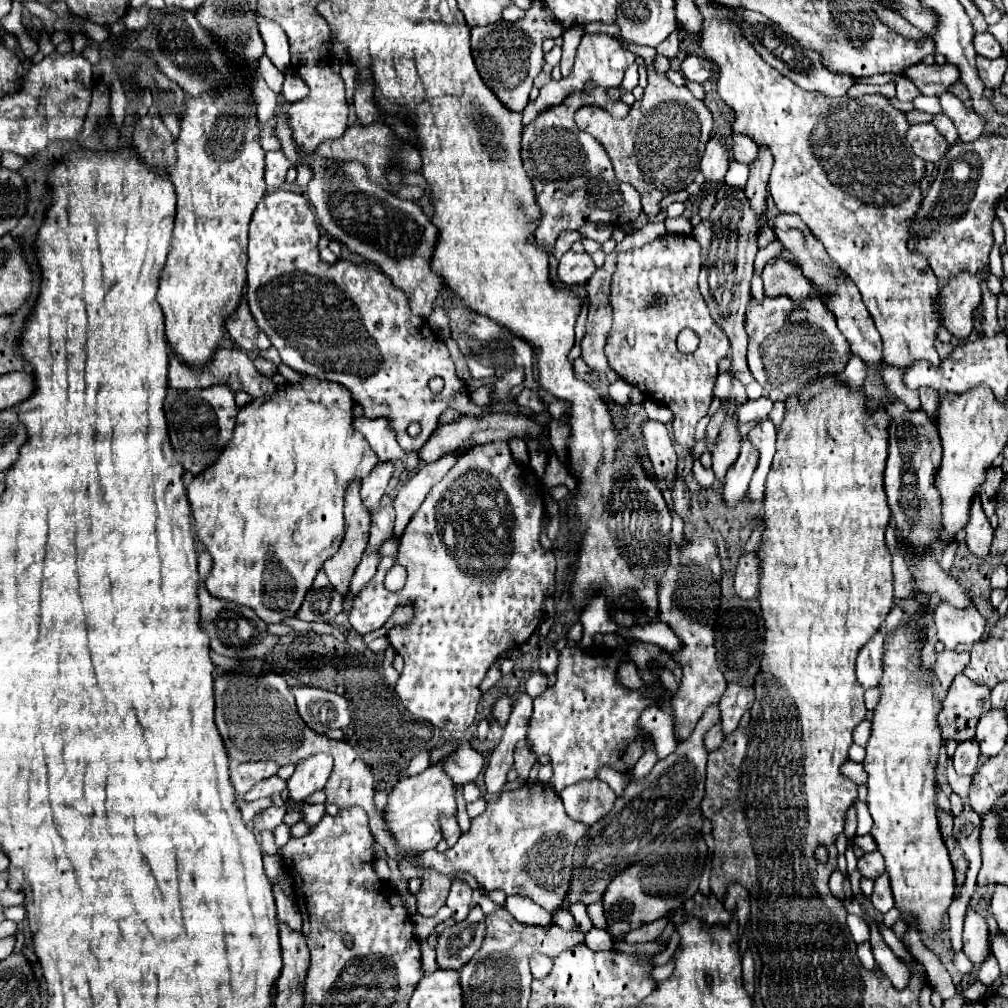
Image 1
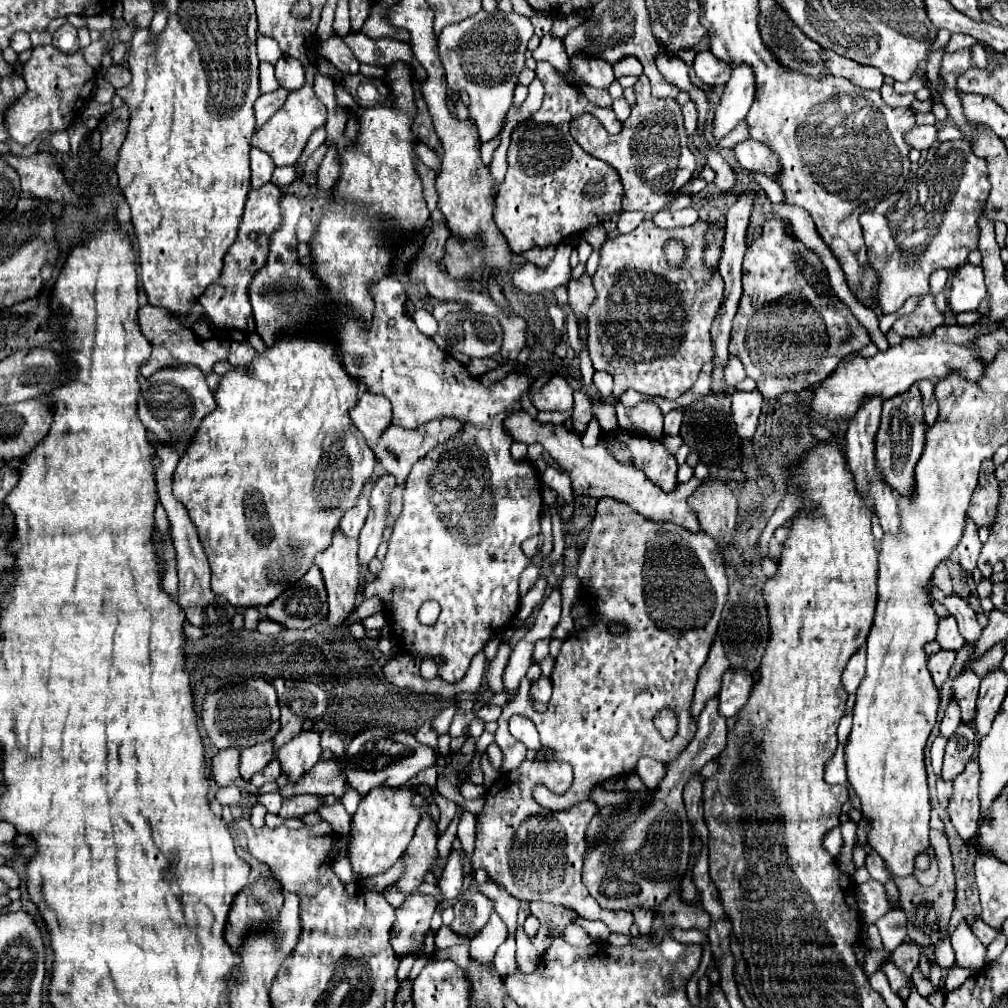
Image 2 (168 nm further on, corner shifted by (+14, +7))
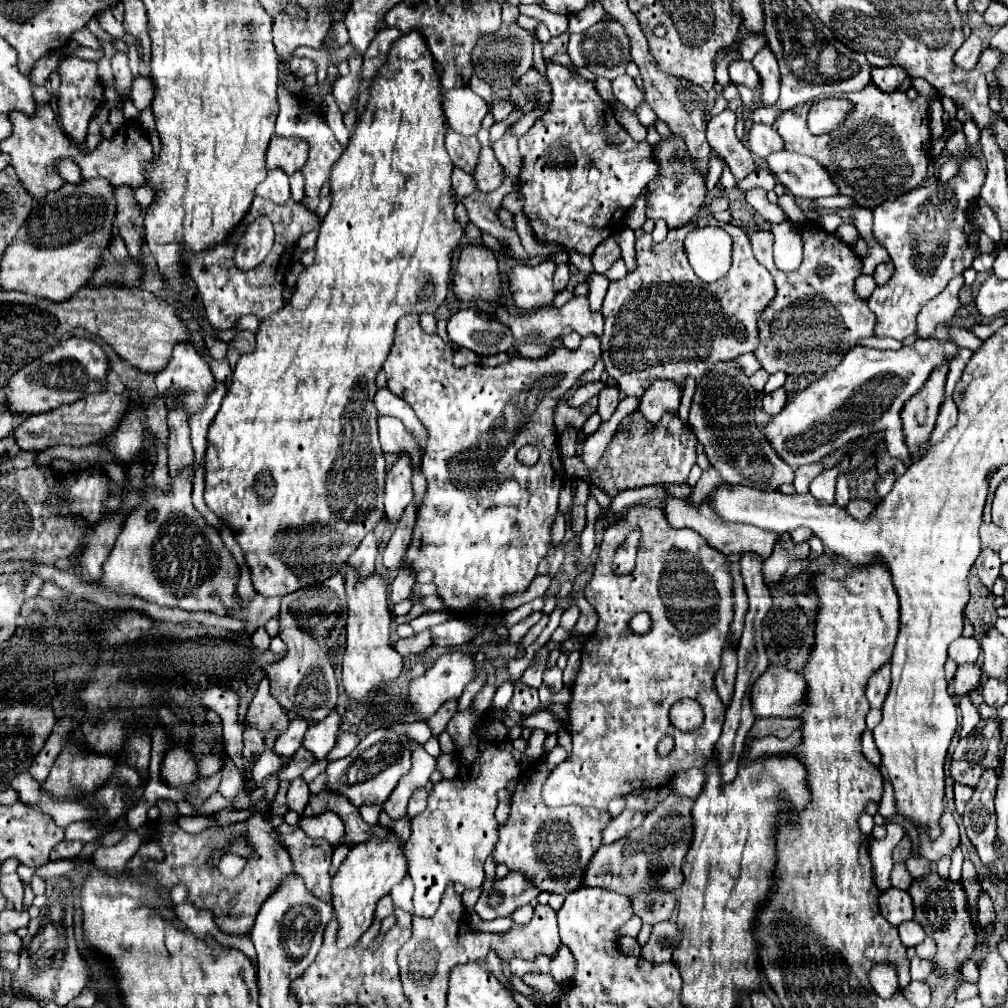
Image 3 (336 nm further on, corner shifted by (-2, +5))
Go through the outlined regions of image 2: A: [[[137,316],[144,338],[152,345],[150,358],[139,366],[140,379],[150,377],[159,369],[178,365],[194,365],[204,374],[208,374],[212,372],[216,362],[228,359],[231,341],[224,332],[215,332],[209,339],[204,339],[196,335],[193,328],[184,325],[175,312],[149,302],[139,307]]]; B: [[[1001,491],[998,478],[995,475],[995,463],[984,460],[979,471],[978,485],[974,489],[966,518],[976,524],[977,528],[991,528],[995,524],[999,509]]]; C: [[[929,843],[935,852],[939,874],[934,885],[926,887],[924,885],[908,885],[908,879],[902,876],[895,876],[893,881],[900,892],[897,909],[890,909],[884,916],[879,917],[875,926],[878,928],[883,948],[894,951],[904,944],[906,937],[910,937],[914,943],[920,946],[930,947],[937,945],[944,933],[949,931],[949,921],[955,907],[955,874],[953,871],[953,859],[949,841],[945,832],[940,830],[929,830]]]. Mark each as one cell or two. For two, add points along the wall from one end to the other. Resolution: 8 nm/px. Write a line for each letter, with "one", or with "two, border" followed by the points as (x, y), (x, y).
A: one
B: one
C: two, border (898, 908), (904, 913), (906, 919), (907, 936)

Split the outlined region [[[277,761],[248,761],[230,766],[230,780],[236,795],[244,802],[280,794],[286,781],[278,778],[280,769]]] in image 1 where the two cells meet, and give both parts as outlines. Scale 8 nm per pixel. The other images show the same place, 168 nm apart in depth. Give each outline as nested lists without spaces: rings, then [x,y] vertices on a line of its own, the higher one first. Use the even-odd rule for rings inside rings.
[[[248,761],[232,764],[230,766],[230,780],[236,795],[241,798],[261,780],[277,775],[280,768],[277,761]]]
[[[277,775],[271,778],[265,778],[250,788],[246,794],[241,796],[244,802],[254,802],[259,798],[273,796],[273,794],[280,794],[286,788],[286,781],[278,778]]]

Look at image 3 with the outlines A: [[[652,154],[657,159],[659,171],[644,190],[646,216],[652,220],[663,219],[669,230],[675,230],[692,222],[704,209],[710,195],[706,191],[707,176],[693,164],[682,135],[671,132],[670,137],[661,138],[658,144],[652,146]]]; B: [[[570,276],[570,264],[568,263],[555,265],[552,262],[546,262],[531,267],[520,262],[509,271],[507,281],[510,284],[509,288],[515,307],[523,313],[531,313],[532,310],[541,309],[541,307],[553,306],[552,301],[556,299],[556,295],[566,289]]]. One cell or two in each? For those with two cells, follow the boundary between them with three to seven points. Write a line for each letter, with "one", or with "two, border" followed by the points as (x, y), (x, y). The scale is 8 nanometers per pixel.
A: one
B: two, border (556, 265), (552, 273), (552, 281), (558, 293)

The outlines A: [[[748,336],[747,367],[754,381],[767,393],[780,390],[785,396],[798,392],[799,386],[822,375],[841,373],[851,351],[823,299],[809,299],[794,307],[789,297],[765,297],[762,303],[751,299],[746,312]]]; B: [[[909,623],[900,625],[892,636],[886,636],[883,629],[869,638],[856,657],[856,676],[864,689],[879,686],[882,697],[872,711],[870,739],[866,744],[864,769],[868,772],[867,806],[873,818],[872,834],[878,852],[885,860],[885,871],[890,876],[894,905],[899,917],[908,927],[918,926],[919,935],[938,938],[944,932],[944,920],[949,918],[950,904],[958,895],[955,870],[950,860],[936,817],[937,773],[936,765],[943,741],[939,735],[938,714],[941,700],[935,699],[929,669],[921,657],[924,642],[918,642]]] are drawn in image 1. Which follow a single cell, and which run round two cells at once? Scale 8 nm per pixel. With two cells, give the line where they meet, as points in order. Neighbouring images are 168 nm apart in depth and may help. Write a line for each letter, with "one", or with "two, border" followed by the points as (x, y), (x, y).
A: one
B: two, border (886, 636), (882, 647), (882, 673), (878, 682), (879, 685)

